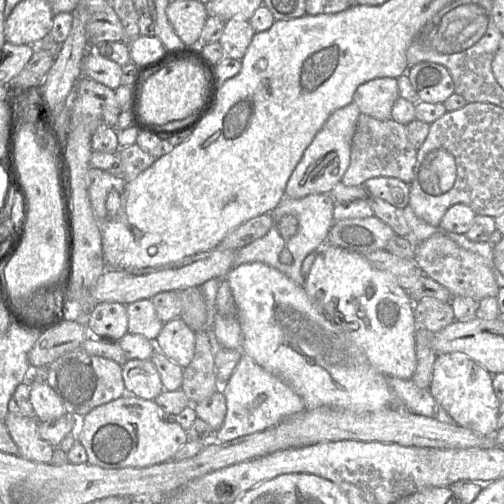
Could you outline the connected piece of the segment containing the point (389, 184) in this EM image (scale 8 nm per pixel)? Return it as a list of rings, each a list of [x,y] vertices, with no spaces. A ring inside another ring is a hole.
[[[374,177],[364,182],[363,187],[372,195],[392,206],[403,209],[409,204],[410,184],[394,177]]]

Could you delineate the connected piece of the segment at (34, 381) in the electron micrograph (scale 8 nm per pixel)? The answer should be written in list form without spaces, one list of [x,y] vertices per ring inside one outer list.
[[[30,378],[30,401],[39,422],[55,420],[66,414],[65,408],[44,378]]]

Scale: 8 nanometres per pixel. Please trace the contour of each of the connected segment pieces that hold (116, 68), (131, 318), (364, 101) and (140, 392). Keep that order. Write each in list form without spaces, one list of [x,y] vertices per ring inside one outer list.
[[[89,49],[82,61],[82,76],[115,90],[121,85],[122,66]]]
[[[140,299],[126,305],[128,332],[139,334],[146,339],[156,340],[164,323],[157,316],[151,299]]]
[[[380,77],[359,85],[353,101],[361,113],[385,121],[391,118],[392,107],[399,96],[397,79]]]
[[[131,359],[122,365],[126,393],[154,400],[164,389],[159,373],[151,360]]]

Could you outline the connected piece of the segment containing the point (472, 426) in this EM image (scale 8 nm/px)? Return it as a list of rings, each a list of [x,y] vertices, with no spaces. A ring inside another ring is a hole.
[[[453,352],[437,355],[429,390],[459,426],[485,437],[493,437],[498,431],[497,415],[501,403],[494,393],[493,376],[466,354]]]

